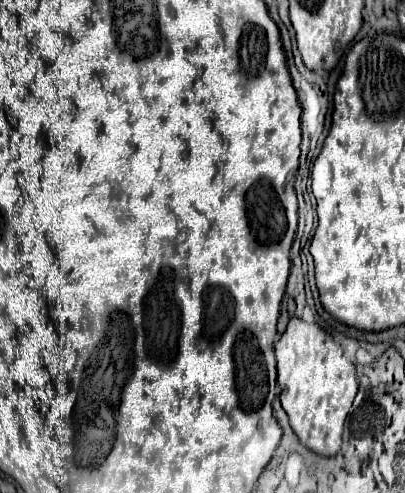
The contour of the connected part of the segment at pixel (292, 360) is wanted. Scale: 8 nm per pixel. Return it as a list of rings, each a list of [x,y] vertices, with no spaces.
[[[291,318],[287,330],[275,342],[275,356],[281,404],[289,416],[293,432],[299,436],[299,442],[315,454],[335,456],[341,448],[345,418],[359,390],[353,362],[323,328],[299,318]]]

